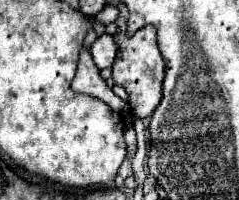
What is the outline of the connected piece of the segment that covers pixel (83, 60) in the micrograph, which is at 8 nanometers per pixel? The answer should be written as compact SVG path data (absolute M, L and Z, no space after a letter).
M82 48L82 52L80 52L80 62L78 62L78 70L76 70L74 82L72 82L72 90L88 94L88 96L94 96L94 98L106 102L108 106L112 106L112 110L120 112L124 118L130 116L128 102L120 100L112 92L112 88L108 88L108 84L102 80L100 70L96 68L96 64L92 60L90 48Z

